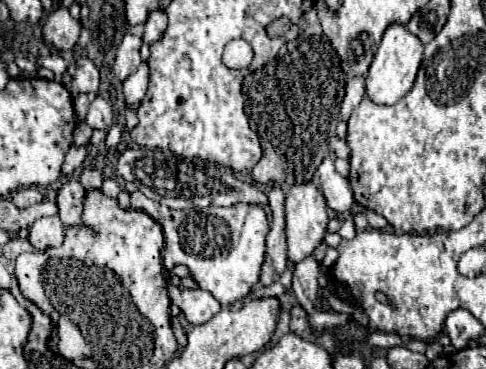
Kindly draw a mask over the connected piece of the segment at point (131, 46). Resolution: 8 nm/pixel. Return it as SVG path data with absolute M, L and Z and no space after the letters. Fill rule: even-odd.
M125 34L123 42L119 44L115 64L113 64L113 72L121 82L125 82L125 78L131 76L139 68L139 64L141 64L139 46L141 46L141 38L133 36L133 34Z

